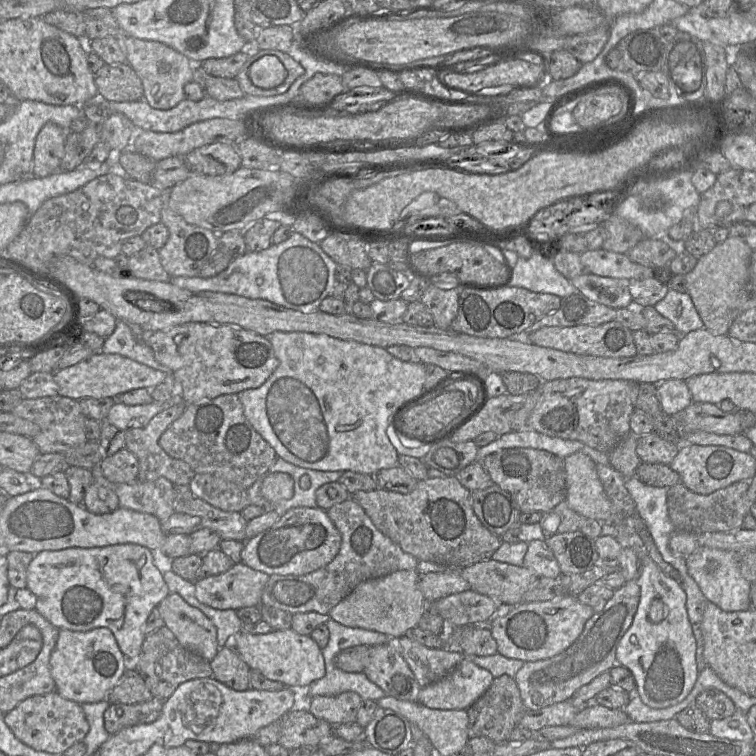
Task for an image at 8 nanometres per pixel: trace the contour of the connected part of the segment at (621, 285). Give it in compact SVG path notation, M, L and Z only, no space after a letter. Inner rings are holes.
M590 273L574 277L571 283L585 297L605 306L613 309L634 307L629 279L601 277Z

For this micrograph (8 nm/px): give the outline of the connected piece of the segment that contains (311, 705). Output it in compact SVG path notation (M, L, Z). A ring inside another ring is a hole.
M343 692L334 696L315 696L306 703L306 709L316 718L332 726L356 722L362 699L355 692Z

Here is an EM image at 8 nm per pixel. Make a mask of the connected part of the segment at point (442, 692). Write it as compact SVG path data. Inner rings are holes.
M465 658L447 676L422 688L417 702L431 709L467 710L491 686L493 675Z

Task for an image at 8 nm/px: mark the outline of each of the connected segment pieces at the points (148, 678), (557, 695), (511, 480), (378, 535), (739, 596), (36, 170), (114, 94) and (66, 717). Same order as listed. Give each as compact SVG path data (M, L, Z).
M165 626L145 637L138 658L132 664L127 663L127 669L135 669L140 673L153 697L163 700L168 699L182 683L198 678L212 678L213 673L210 661L184 648Z
M636 579L627 581L616 589L604 608L596 612L585 624L575 642L561 653L547 659L525 662L514 676L526 709L536 711L570 699L582 686L591 682L598 675L609 671L616 663L617 646L630 628L640 601L640 587Z
M517 447L488 455L481 463L493 483L513 496L522 513L547 513L566 500L564 459L545 450Z
M352 498L332 506L326 512L341 534L338 554L326 566L306 575L269 575L260 606L281 609L292 615L304 612L328 614L361 582L396 571L417 569L419 560L384 535Z
M699 546L685 557L685 563L688 574L695 580L709 602L727 612L745 611L751 608L752 583L741 575L736 552Z
M48 122L39 131L33 151L33 176L47 177L60 168L64 156L66 131Z
M128 63L105 64L94 80L98 96L107 101L129 102L144 98L142 82Z
M57 692L35 695L21 701L4 714L4 721L16 738L27 746L57 755L73 744L83 742L89 732L89 723L81 705L63 698Z

